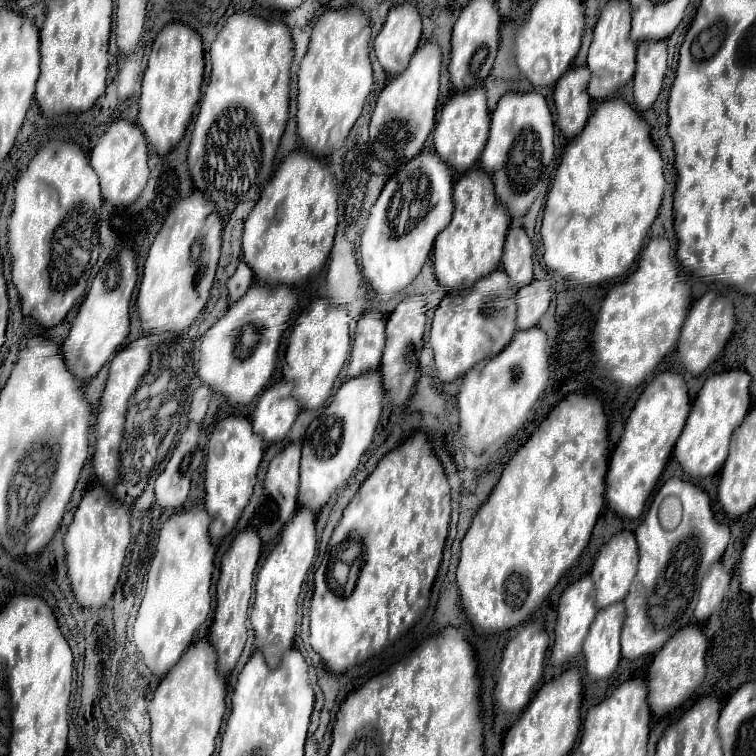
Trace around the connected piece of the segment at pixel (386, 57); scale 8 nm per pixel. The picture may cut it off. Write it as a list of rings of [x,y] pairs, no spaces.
[[[397,5],[389,11],[383,29],[375,39],[375,53],[383,69],[393,77],[405,71],[421,41],[421,15],[411,5]]]

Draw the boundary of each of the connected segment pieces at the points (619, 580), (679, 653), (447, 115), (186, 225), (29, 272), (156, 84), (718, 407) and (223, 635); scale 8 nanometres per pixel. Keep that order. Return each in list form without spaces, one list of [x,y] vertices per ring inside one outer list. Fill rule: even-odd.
[[[629,531],[617,533],[599,551],[591,571],[597,587],[595,603],[599,609],[625,599],[637,573],[637,561],[637,541]]]
[[[689,625],[677,631],[665,647],[653,657],[653,663],[649,667],[647,675],[647,689],[649,689],[649,705],[655,715],[667,715],[681,707],[695,691],[697,687],[705,681],[707,665],[705,665],[705,653],[707,653],[707,637],[701,627]]]
[[[475,87],[463,93],[455,93],[445,103],[439,121],[435,125],[433,131],[435,151],[451,169],[455,169],[461,175],[479,161],[479,155],[487,143],[487,135],[489,135],[489,109],[487,109],[485,89]]]
[[[193,191],[177,203],[157,233],[147,253],[137,297],[137,311],[145,333],[181,333],[199,317],[201,307],[197,305],[197,291],[193,287],[195,261],[191,259],[191,245],[197,241],[207,219],[217,223],[219,215],[201,191]]]
[[[59,141],[47,143],[33,157],[33,161],[27,167],[27,171],[21,175],[21,179],[15,185],[15,209],[13,209],[13,215],[9,219],[9,233],[7,233],[7,237],[9,237],[9,253],[13,257],[13,283],[17,287],[19,297],[21,297],[21,307],[23,307],[23,315],[25,317],[31,317],[33,321],[37,321],[39,325],[43,325],[47,329],[55,327],[55,325],[59,325],[67,317],[71,307],[85,295],[89,273],[91,273],[91,267],[93,267],[93,263],[97,259],[97,253],[99,253],[99,211],[101,211],[101,205],[103,205],[103,199],[101,199],[101,191],[99,191],[99,177],[91,169],[87,153],[77,143],[59,143]]]
[[[185,23],[165,25],[151,47],[149,65],[143,75],[143,91],[139,99],[139,117],[137,123],[143,129],[149,145],[155,153],[167,155],[185,135],[187,123],[195,111],[195,105],[201,97],[203,83],[203,45],[201,35]]]
[[[745,371],[715,373],[705,381],[673,451],[673,457],[679,461],[685,475],[709,477],[719,473],[719,469],[727,459],[731,435],[743,423],[749,411],[749,383],[751,377]]]
[[[245,529],[233,539],[229,551],[221,559],[221,575],[217,581],[217,607],[215,607],[215,617],[209,629],[209,643],[213,643],[217,651],[217,669],[223,677],[229,677],[247,641],[247,609],[249,609],[249,599],[253,591],[253,573],[255,573],[259,555],[261,555],[261,541],[257,533],[251,529]]]

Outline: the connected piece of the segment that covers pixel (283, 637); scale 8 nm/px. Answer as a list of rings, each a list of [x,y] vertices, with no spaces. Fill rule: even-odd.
[[[299,509],[281,533],[281,541],[267,555],[255,585],[255,601],[251,611],[251,625],[255,629],[255,649],[263,653],[269,667],[277,667],[283,653],[293,649],[295,625],[297,625],[297,599],[309,567],[313,565],[317,549],[315,537],[315,513]]]

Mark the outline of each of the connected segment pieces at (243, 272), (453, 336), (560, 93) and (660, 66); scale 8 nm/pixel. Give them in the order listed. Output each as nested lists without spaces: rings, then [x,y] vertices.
[[[241,261],[237,271],[227,281],[227,293],[229,293],[231,303],[241,299],[245,295],[247,287],[251,287],[251,285],[253,285],[253,271],[249,269],[249,265],[245,261]]]
[[[497,269],[491,275],[487,275],[485,279],[477,281],[469,293],[447,295],[439,303],[439,307],[435,309],[433,323],[431,323],[429,341],[431,341],[431,347],[435,351],[435,367],[437,367],[437,375],[441,381],[449,383],[449,381],[463,377],[473,365],[477,365],[485,357],[497,355],[511,341],[511,337],[515,333],[515,303],[513,303],[515,293],[517,293],[517,289],[509,283],[509,277],[505,275],[505,271]]]
[[[571,67],[555,85],[555,107],[557,125],[567,139],[577,137],[591,113],[591,97],[587,95],[587,85],[591,71],[587,67]]]
[[[641,41],[637,45],[637,71],[633,77],[633,95],[641,111],[653,107],[667,69],[667,43]]]

